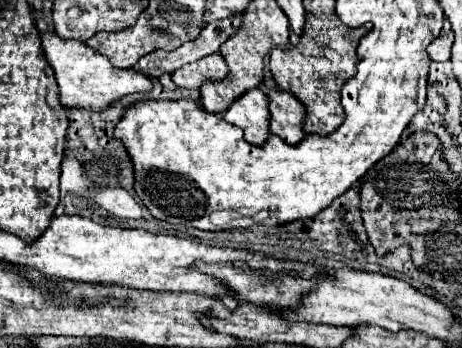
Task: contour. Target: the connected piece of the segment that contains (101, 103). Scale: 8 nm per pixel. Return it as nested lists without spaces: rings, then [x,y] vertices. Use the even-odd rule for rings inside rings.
[[[56,33],[42,35],[42,47],[48,63],[54,67],[56,81],[60,87],[60,101],[64,107],[76,107],[86,111],[104,111],[114,101],[132,93],[150,93],[152,81],[134,69],[116,69],[104,55],[92,51],[84,41],[60,39]]]

